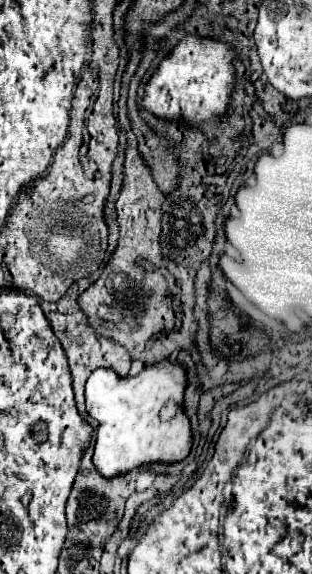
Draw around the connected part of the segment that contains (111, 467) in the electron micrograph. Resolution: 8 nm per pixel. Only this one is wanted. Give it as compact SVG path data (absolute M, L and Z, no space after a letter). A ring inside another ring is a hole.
M170 359L146 365L134 377L120 377L112 367L98 367L88 377L86 411L94 421L98 421L94 441L94 465L104 477L126 473L142 463L182 461L190 453L192 427L182 407L186 385L186 367ZM170 399L174 399L180 405L178 415L170 421L162 421L160 409Z

